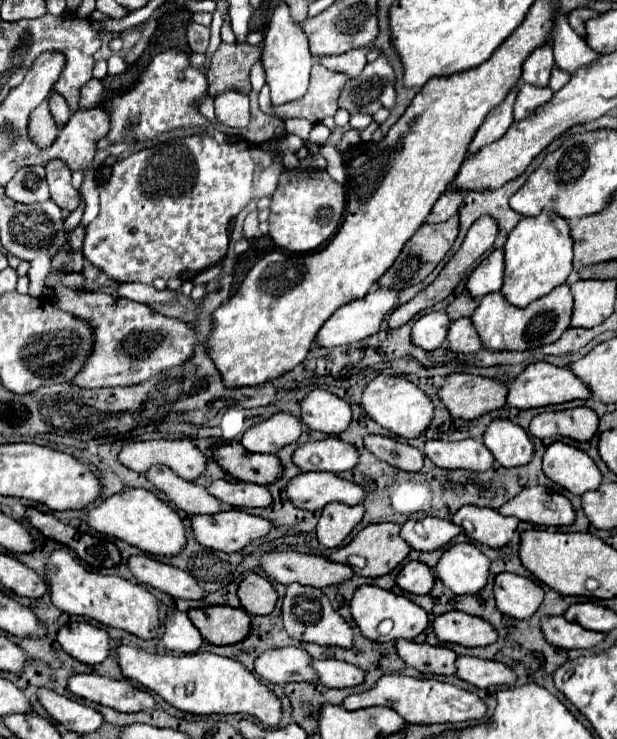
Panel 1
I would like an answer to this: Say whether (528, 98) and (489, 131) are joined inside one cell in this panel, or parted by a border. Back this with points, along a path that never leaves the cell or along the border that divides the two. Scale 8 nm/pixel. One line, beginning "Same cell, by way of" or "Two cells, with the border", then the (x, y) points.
Two cells, with the border (515, 120), (514, 106), (516, 103), (516, 98), (518, 97), (521, 88), (521, 83)

